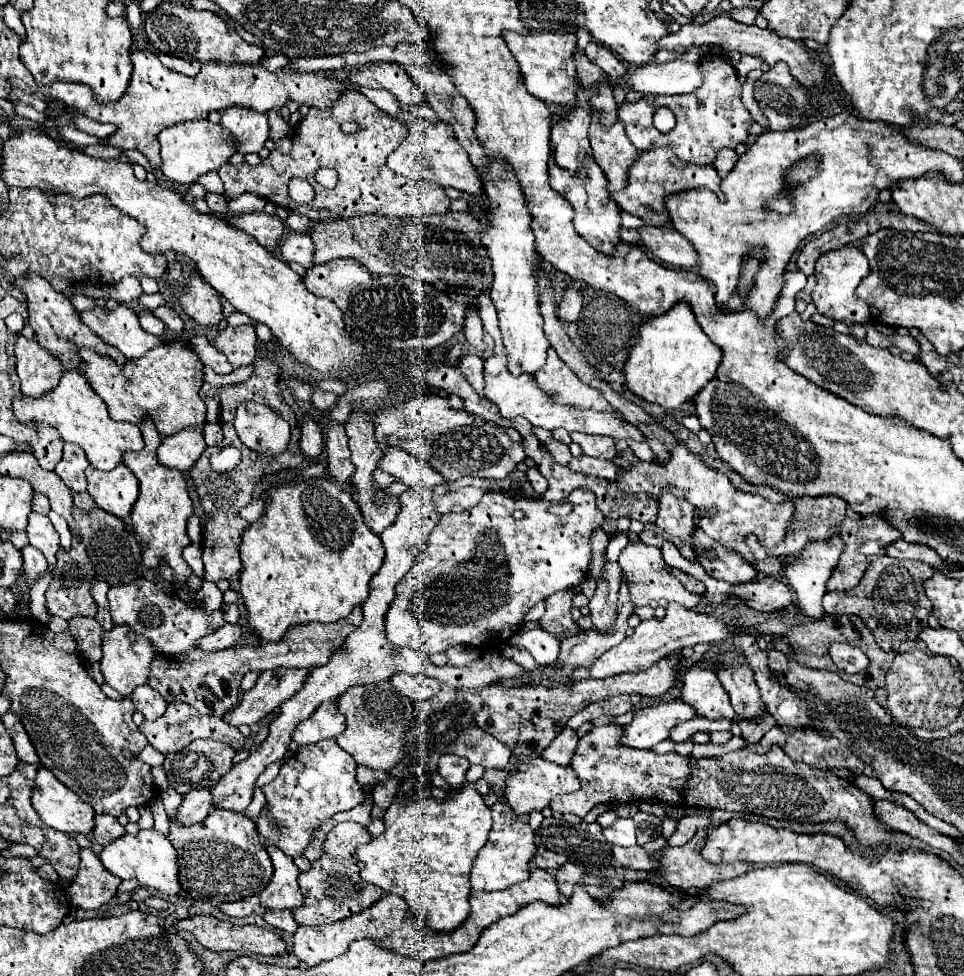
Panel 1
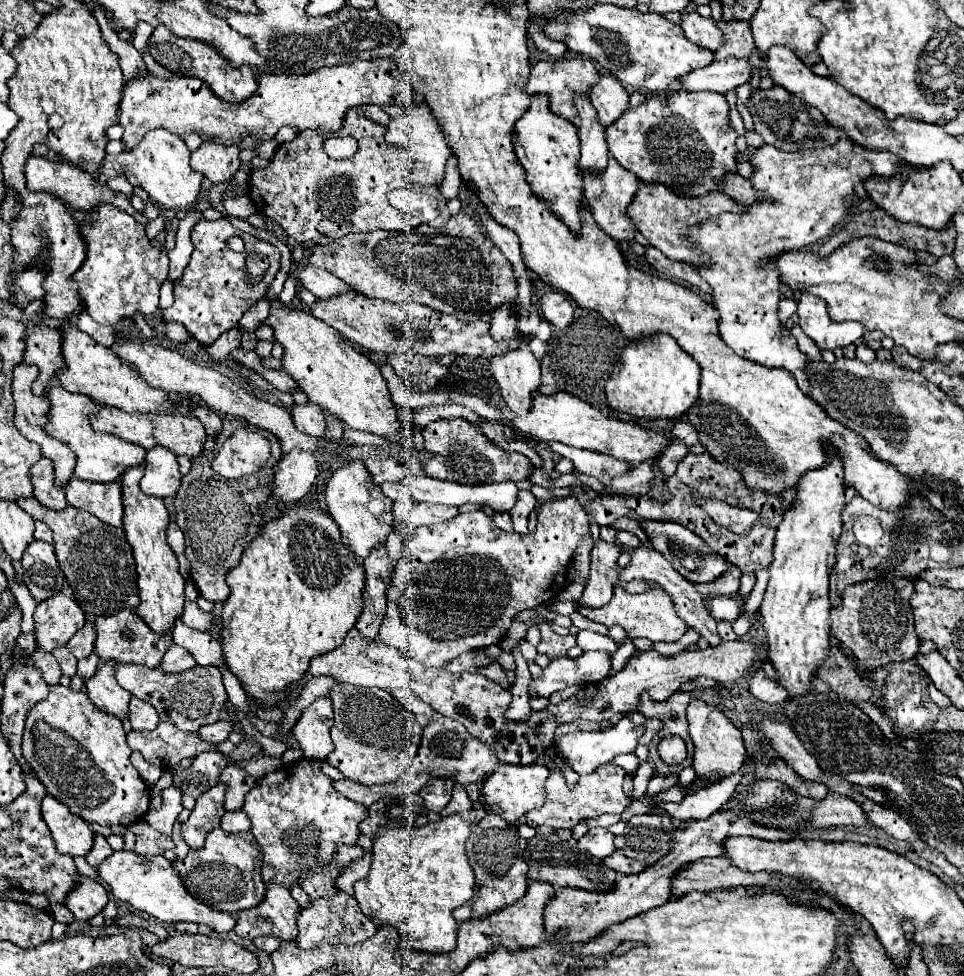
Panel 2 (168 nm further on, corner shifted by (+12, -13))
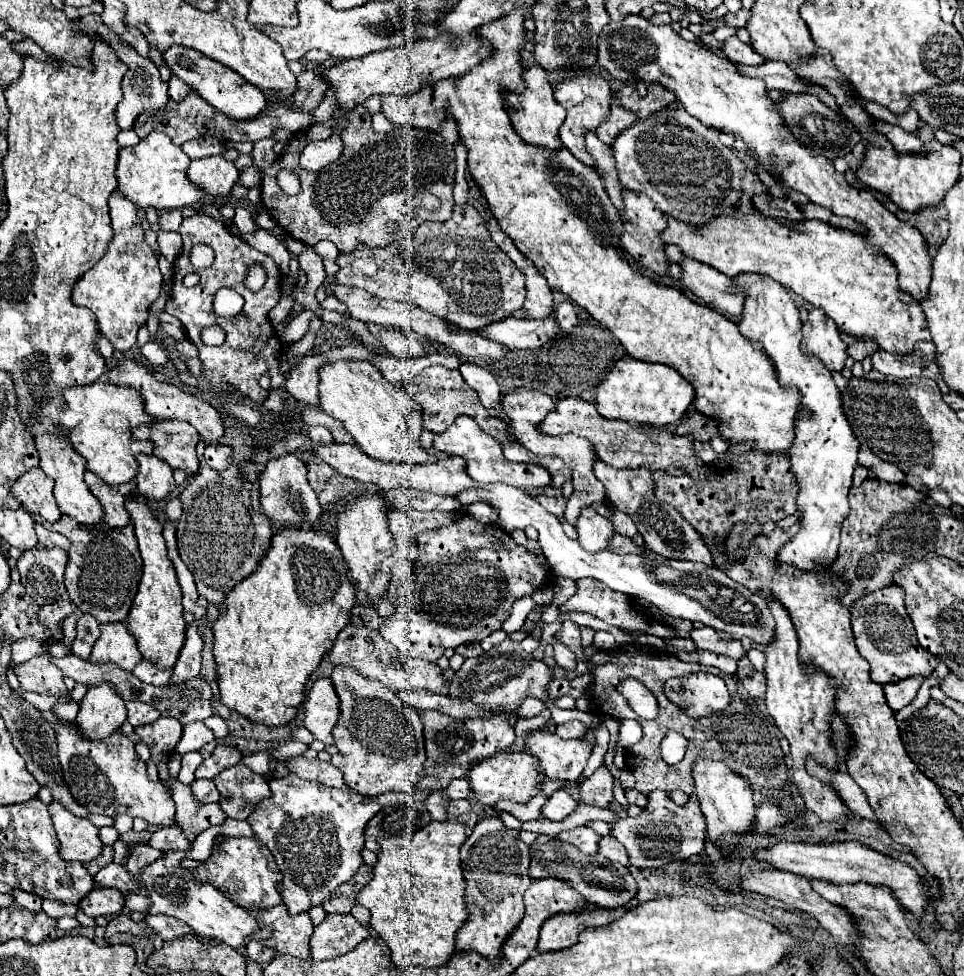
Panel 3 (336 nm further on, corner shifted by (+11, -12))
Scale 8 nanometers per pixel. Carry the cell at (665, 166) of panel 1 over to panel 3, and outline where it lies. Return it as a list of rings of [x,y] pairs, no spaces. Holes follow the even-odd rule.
[[[735,207],[735,215],[719,215],[703,225],[687,225],[667,215],[667,227],[665,231],[661,231],[661,239],[667,245],[677,245],[687,257],[707,263],[729,277],[739,273],[761,273],[773,277],[785,289],[797,293],[813,307],[825,309],[825,313],[837,323],[841,331],[857,337],[873,337],[885,351],[905,355],[915,347],[917,341],[931,341],[931,331],[925,321],[921,303],[899,287],[897,267],[893,265],[893,261],[885,253],[865,247],[867,239],[861,233],[831,227],[821,221],[807,221],[807,229],[803,233],[793,227],[781,225],[777,219],[771,219],[761,211],[743,213]]]

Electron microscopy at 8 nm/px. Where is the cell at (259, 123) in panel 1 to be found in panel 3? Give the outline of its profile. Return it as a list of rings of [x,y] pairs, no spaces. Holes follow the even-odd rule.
[[[209,155],[209,157],[203,157],[203,159],[191,161],[187,175],[189,175],[191,183],[205,189],[209,195],[227,195],[231,191],[231,187],[235,185],[235,181],[239,177],[239,171],[237,171],[235,163],[227,161],[223,155]]]

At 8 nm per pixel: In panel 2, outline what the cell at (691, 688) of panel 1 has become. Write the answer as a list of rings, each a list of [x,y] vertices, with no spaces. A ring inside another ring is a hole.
[[[692,700],[688,706],[688,726],[690,726],[690,736],[694,740],[694,774],[696,780],[712,780],[712,782],[720,782],[728,776],[732,776],[734,772],[738,772],[744,762],[748,760],[744,742],[742,742],[742,734],[740,730],[730,724],[730,720],[716,708],[700,702],[700,700]]]

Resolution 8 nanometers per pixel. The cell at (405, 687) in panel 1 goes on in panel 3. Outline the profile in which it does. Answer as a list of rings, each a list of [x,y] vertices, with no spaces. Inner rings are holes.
[[[427,689],[401,691],[399,697],[401,697],[407,705],[415,707],[417,711],[425,711],[425,709],[437,709],[437,711],[441,711],[441,695],[431,693],[431,691],[427,691]]]

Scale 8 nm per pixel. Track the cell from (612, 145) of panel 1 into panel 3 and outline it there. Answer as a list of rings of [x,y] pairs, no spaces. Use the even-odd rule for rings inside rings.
[[[623,189],[623,203],[625,207],[619,211],[621,215],[621,221],[623,221],[623,233],[621,233],[621,247],[635,259],[639,261],[643,267],[659,273],[659,275],[665,275],[667,269],[665,269],[665,263],[667,263],[667,257],[665,257],[665,251],[663,251],[663,243],[659,239],[659,233],[661,229],[665,229],[667,221],[665,221],[665,215],[655,209],[655,203],[651,199],[647,199],[647,195],[641,195],[641,193],[635,193],[635,191],[629,191],[629,189]]]

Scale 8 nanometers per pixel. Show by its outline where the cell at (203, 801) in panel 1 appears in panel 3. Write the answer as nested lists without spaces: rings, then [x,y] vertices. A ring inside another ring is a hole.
[[[135,845],[133,847],[133,851],[131,851],[131,855],[129,855],[129,859],[127,859],[127,865],[125,867],[129,867],[129,871],[131,873],[137,873],[137,871],[141,871],[141,867],[147,867],[149,863],[153,863],[155,859],[159,859],[163,853],[159,851],[159,849],[153,849],[151,845]]]

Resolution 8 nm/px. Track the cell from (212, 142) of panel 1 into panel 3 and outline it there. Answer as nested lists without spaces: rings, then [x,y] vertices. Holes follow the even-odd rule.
[[[151,131],[145,139],[139,141],[135,147],[123,147],[119,151],[117,161],[117,189],[129,197],[135,205],[147,209],[155,207],[159,211],[163,209],[181,209],[187,205],[197,205],[207,197],[207,193],[199,187],[195,187],[187,177],[189,157],[183,153],[181,147],[177,147],[167,135],[161,135],[159,131]]]

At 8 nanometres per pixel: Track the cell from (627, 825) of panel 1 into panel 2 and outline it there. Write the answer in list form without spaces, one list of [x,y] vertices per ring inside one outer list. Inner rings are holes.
[[[592,828],[578,840],[578,848],[594,858],[606,858],[616,850],[614,834],[606,828]]]

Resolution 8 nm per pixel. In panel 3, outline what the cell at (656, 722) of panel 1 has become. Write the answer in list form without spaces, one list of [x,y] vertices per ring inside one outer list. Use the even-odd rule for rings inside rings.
[[[533,731],[525,737],[525,747],[539,759],[539,767],[549,779],[575,783],[585,769],[593,743],[587,739],[565,741],[549,731]]]

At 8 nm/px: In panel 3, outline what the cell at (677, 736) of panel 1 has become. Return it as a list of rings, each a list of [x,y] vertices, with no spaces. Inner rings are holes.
[[[623,721],[621,729],[619,729],[619,741],[623,747],[631,747],[631,745],[639,743],[641,737],[643,737],[643,731],[637,721]]]

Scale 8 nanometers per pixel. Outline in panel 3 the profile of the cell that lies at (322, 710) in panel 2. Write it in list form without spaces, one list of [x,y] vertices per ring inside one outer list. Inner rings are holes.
[[[317,679],[305,703],[305,727],[313,737],[325,745],[333,743],[331,729],[339,719],[339,699],[333,691],[331,679]]]

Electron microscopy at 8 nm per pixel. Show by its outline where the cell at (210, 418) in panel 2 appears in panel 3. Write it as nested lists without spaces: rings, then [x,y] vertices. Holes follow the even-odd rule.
[[[123,359],[123,363],[113,365],[113,369],[107,371],[107,381],[113,383],[113,385],[125,385],[125,387],[135,389],[143,399],[145,413],[151,415],[151,417],[187,421],[199,431],[203,441],[217,441],[217,439],[223,437],[223,419],[221,419],[219,411],[211,403],[203,401],[197,395],[189,395],[189,393],[185,393],[183,389],[179,389],[179,387],[175,387],[171,383],[157,381],[153,371],[147,365],[143,365],[143,363],[135,361],[135,359]]]

